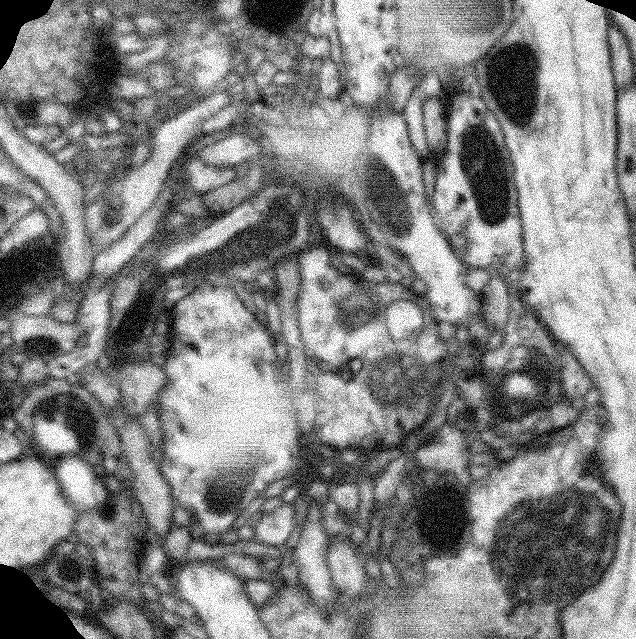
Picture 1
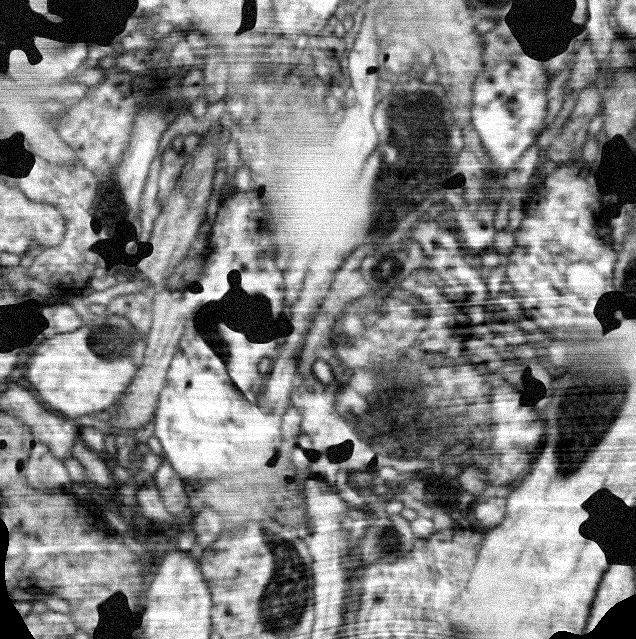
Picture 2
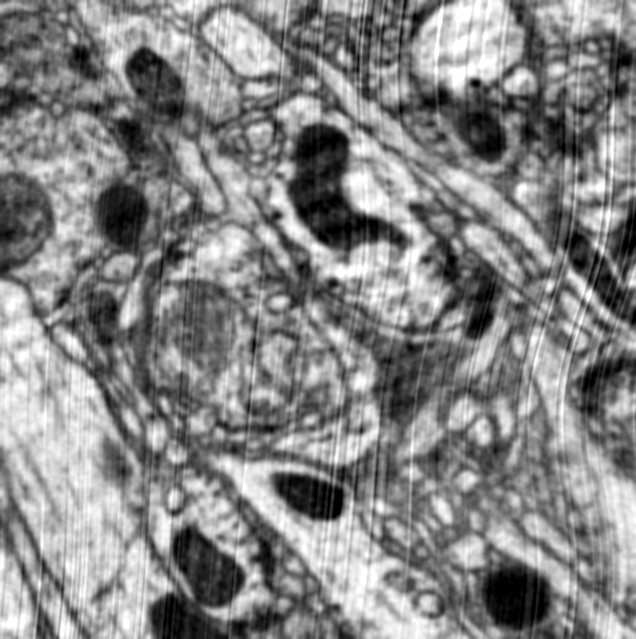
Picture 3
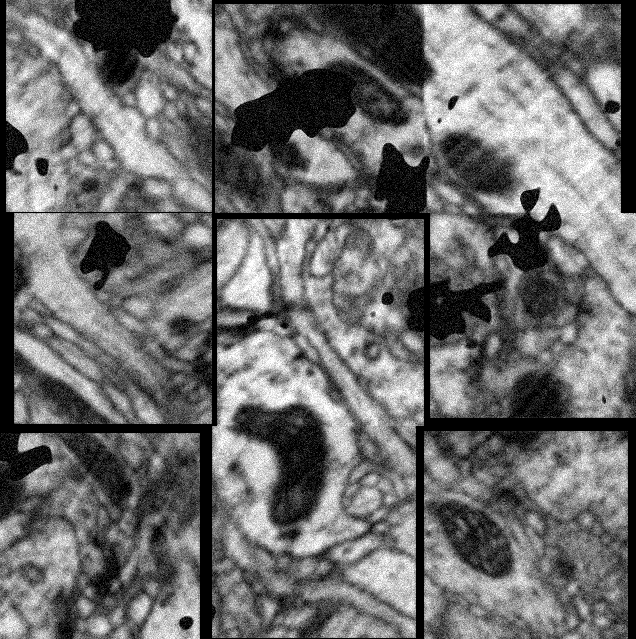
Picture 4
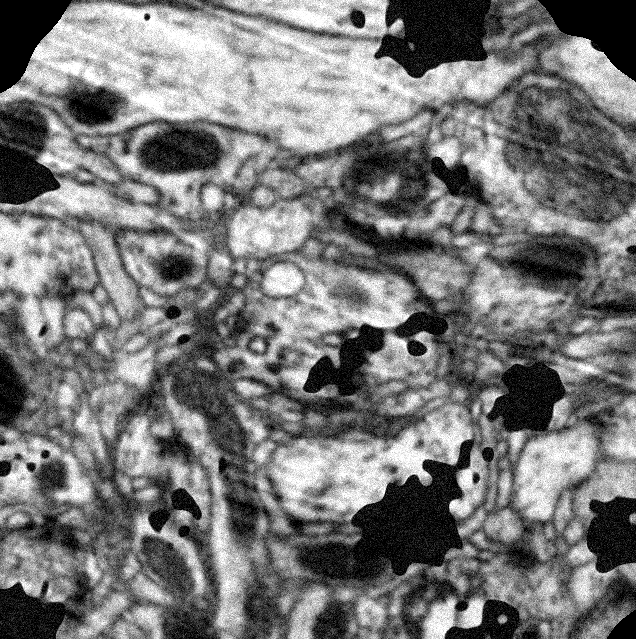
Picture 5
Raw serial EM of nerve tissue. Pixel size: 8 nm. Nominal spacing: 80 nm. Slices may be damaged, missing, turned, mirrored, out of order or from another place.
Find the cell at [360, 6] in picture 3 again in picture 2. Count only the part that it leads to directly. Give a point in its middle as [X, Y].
[18, 400]

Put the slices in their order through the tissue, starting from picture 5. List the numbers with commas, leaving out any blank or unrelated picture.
5, 1, 3, 4, 2

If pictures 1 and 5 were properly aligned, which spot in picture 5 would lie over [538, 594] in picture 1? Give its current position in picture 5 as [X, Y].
[615, 166]

